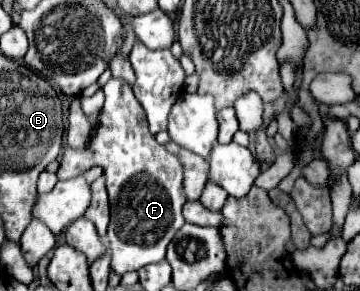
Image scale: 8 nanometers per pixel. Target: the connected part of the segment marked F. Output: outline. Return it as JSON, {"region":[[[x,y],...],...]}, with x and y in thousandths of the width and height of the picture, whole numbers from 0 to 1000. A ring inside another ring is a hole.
{"region":[[[314,265],[292,285],[286,313],[292,361],[281,375],[275,436],[253,464],[253,491],[231,519],[181,505],[158,608],[197,615],[242,574],[286,574],[308,698],[308,766],[297,794],[314,876],[308,924],[325,945],[347,945],[458,890],[464,842],[514,766],[503,711],[519,691],[519,670],[508,656],[503,546],[431,485],[431,464],[408,443],[408,402],[397,402],[397,368],[375,340],[369,306],[342,271]]]}

